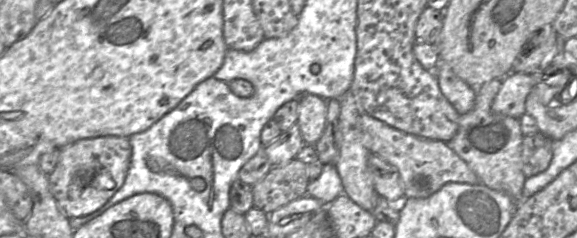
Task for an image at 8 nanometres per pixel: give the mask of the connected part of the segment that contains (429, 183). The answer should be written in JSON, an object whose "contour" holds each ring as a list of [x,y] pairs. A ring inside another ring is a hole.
{"contour":[[[367,113],[361,115],[360,127],[363,132],[362,144],[370,153],[376,154],[397,169],[402,180],[405,198],[427,198],[448,183],[466,183],[472,185],[481,183],[477,175],[468,165],[443,141],[419,138],[399,131],[371,117]]]}

